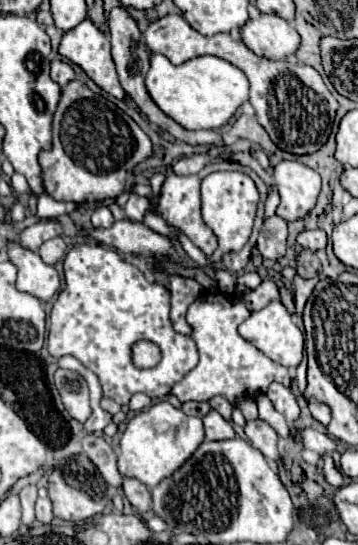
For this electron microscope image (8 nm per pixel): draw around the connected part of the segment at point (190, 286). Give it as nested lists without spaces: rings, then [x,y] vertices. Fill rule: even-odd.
[[[170,276],[170,294],[172,294],[172,310],[170,310],[170,322],[172,328],[180,334],[191,334],[192,328],[186,321],[188,304],[192,304],[200,297],[204,288],[192,280],[182,276]]]

